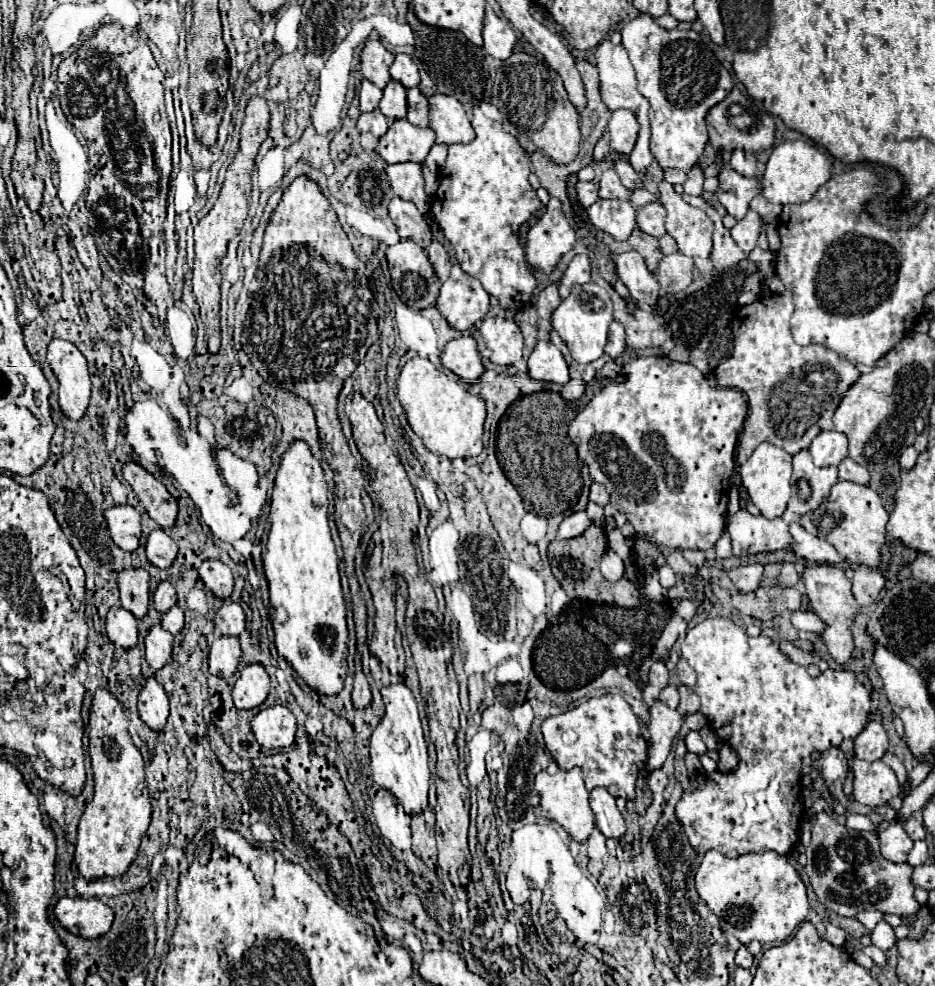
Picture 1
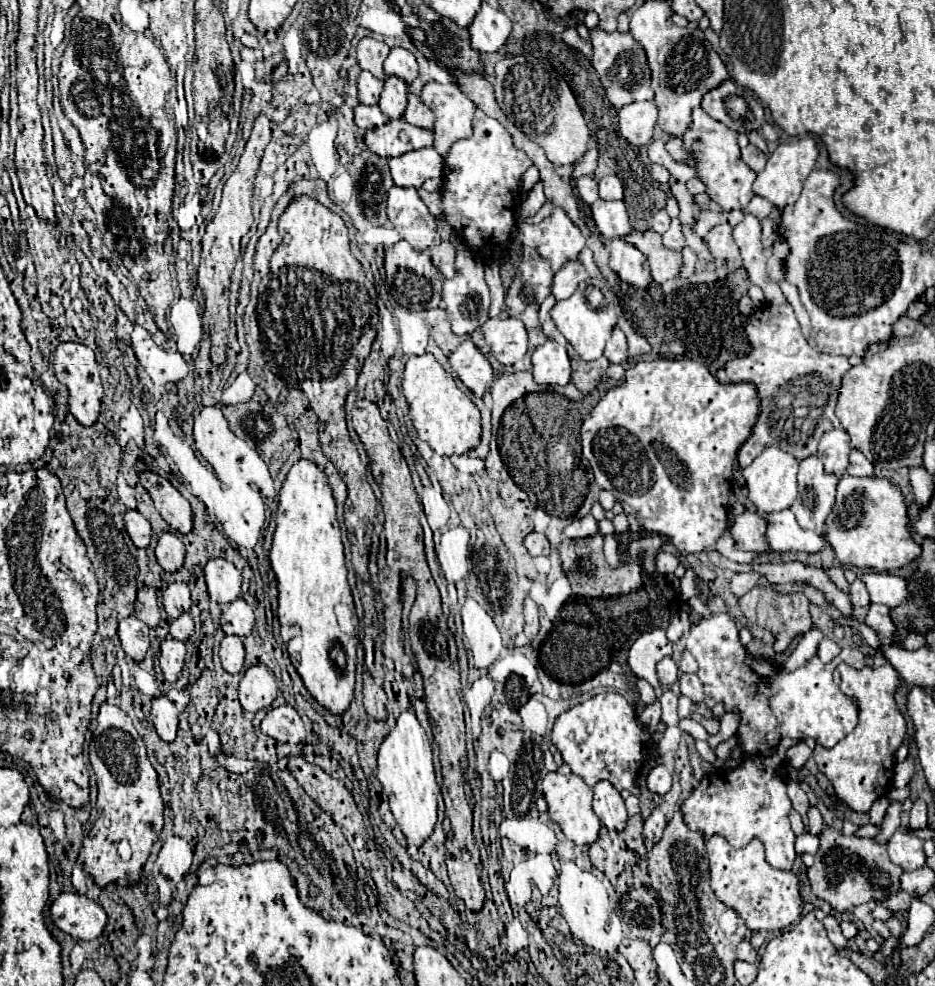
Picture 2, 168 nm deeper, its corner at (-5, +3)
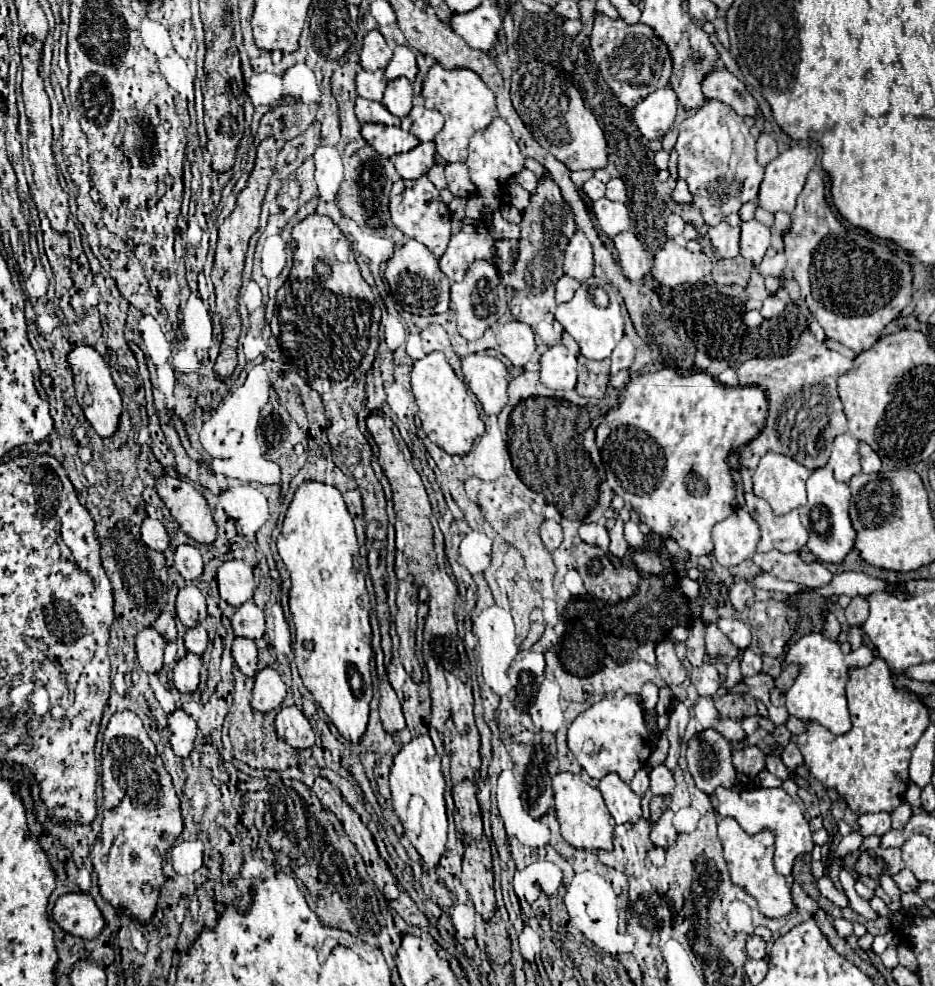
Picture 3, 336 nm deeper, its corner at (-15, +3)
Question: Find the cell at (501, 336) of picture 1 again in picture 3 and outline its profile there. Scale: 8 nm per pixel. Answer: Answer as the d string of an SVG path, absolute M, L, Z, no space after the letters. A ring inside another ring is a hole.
M517 320L503 324L497 332L497 344L503 356L511 360L513 366L525 366L535 354L533 330Z

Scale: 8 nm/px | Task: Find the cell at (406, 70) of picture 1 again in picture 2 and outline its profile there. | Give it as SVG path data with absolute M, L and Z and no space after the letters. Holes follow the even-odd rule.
M391 48L389 56L383 64L383 72L385 72L385 76L397 76L397 78L405 80L407 84L411 84L417 76L417 60L405 48Z

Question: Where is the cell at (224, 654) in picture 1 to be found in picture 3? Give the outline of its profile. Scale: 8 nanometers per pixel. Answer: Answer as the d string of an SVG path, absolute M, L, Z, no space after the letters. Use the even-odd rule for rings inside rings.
M235 638L235 642L233 642L233 658L235 658L239 670L245 676L255 676L257 648L255 648L253 640L249 640L249 638Z

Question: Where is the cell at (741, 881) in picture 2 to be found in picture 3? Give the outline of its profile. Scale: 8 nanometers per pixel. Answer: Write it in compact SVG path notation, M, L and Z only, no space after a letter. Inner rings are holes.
M723 818L719 822L719 840L723 844L723 858L727 862L733 884L757 900L759 912L765 918L783 918L791 912L797 912L797 906L793 902L793 892L791 892L793 876L781 876L773 868L773 836L771 836L771 832L747 836L735 820Z

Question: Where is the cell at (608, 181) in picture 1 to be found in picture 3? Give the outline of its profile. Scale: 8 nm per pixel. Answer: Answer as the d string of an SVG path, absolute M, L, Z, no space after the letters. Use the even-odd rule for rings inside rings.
M611 178L607 182L607 194L605 194L609 200L619 200L619 202L627 202L627 190L625 190L625 184L621 178Z

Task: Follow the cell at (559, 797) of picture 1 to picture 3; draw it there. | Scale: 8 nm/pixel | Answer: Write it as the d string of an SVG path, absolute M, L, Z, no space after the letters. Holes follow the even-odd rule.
M559 772L553 778L553 790L555 790L555 808L557 808L557 820L561 824L561 836L575 848L603 848L613 850L611 844L611 816L603 802L603 796L597 788L589 786L581 776L571 772Z

